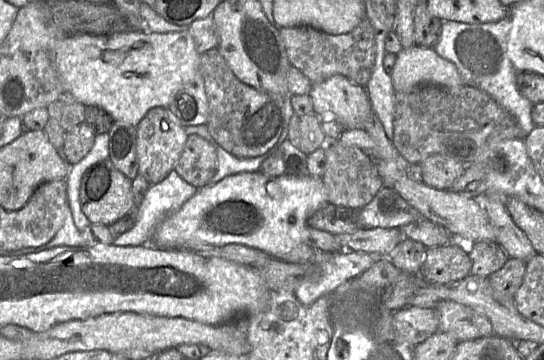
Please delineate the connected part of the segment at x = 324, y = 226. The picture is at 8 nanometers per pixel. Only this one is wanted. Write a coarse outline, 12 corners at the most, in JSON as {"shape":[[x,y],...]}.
{"shape":[[330,202],[308,225],[334,235],[365,228],[360,209]]}

